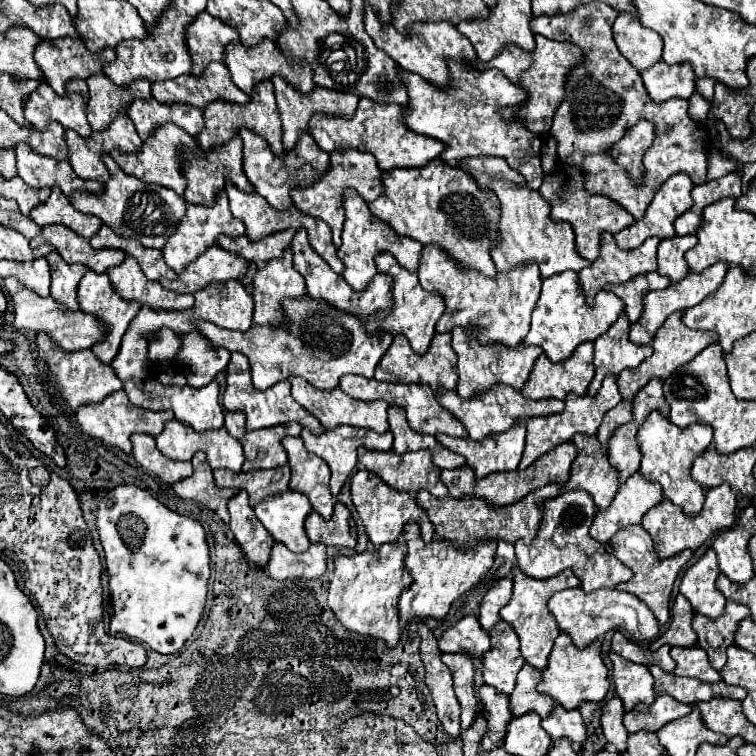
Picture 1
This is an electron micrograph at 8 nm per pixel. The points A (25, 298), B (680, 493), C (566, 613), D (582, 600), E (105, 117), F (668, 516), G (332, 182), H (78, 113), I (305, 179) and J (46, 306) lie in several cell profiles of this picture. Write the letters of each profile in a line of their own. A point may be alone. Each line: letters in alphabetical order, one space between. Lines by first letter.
A J
B
C D
E
F
G
H
I

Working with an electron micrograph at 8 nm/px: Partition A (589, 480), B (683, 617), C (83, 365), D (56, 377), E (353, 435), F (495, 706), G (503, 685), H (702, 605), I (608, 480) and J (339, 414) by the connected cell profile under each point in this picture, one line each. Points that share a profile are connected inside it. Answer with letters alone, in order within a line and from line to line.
A I
B
C D
E
F
G
H
J

